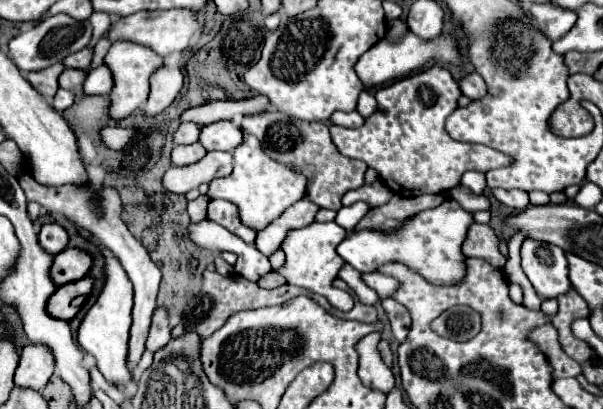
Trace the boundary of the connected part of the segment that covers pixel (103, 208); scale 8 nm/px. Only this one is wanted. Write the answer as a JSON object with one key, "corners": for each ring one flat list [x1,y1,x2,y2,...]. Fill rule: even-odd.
{"corners":[[26,171,20,179,20,187,26,193,28,201,36,201,42,207,46,207,54,215,64,215,66,219,72,219,78,227,84,227,94,233,94,237,106,245,114,255,120,259,124,271,128,273,130,281,134,283,134,307,132,307,132,327,130,327,130,339,128,339,128,371,134,373,136,365,144,353,144,341,148,337,150,319,156,309,156,295,158,295,158,283,160,283,160,269,152,263,148,257,148,251,130,235,124,221,120,219,122,203,114,189,102,189,96,193,90,185,86,187,40,187,32,175]]}

